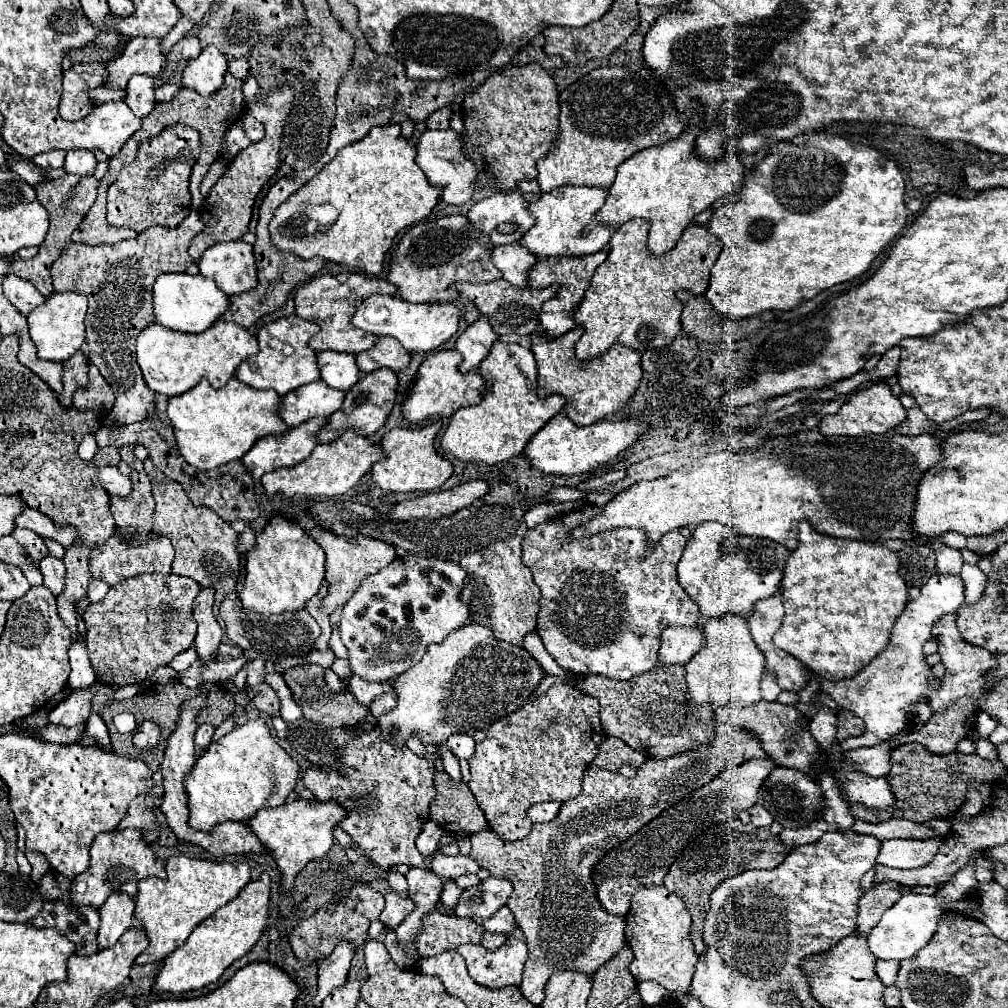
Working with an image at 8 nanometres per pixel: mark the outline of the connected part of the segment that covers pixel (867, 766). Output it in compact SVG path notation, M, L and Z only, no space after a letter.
M880 743L874 747L860 747L854 751L844 751L844 757L848 761L854 761L864 773L872 777L886 777L890 773L890 743Z

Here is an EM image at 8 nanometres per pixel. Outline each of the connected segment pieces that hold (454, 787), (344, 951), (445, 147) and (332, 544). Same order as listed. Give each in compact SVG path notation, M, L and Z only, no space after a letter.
M444 771L434 777L436 799L430 803L430 819L450 833L478 833L486 829L486 819L464 781L452 783Z
M340 941L334 949L334 953L318 963L318 993L314 997L314 1005L320 1007L324 997L338 985L344 983L348 969L350 969L350 961L356 955L356 947L350 945L348 941Z
M452 129L446 131L424 131L422 137L418 139L418 155L416 163L418 167L426 173L426 179L442 189L442 201L452 203L452 205L462 205L470 199L474 191L474 179L476 179L476 167L470 159L462 157L464 153L460 151L460 139L458 133Z
M316 525L310 531L310 537L324 549L326 557L328 557L328 581L330 586L328 594L322 599L322 611L326 615L332 615L334 611L338 611L340 607L346 605L346 601L354 595L354 589L358 587L358 583L372 575L378 573L380 569L384 569L386 565L390 565L396 557L396 551L390 543L366 537L366 535L358 535L358 537L336 537L336 533L330 533L330 529L322 529L320 525Z

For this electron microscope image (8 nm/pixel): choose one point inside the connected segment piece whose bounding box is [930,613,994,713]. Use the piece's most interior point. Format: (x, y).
(965, 664)

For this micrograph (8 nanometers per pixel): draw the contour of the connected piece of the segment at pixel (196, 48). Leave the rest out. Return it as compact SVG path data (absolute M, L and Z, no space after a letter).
M186 35L186 37L182 37L182 41L178 41L178 43L172 47L172 51L168 53L168 57L166 57L168 65L166 65L166 69L162 71L162 75L160 75L158 79L170 77L170 75L172 75L172 69L174 69L178 63L184 63L184 61L188 61L188 59L192 59L192 57L198 57L200 51L202 51L202 49L200 49L200 41L198 41L196 35Z

